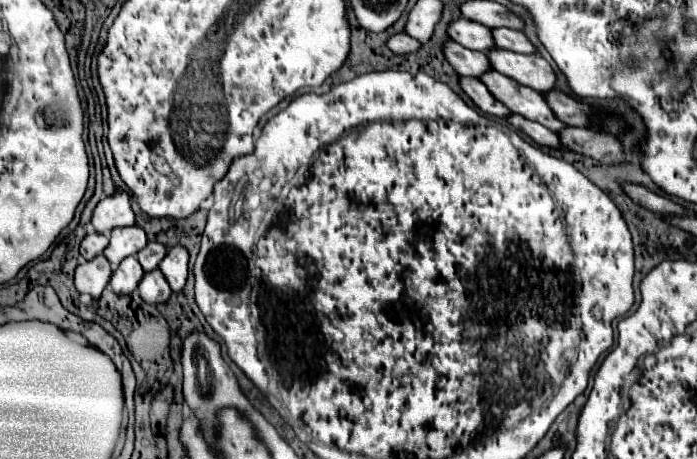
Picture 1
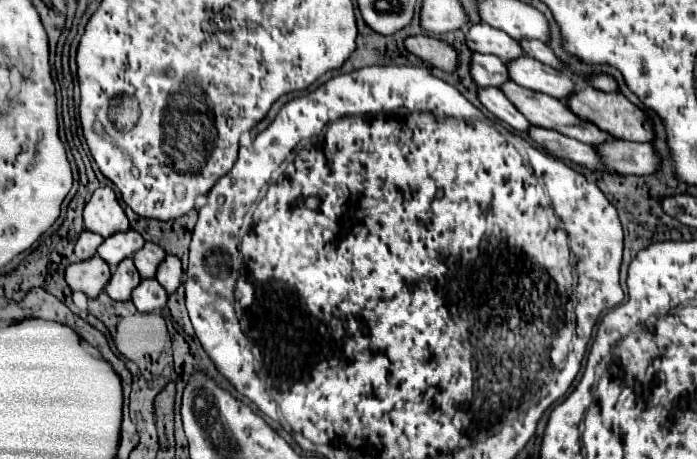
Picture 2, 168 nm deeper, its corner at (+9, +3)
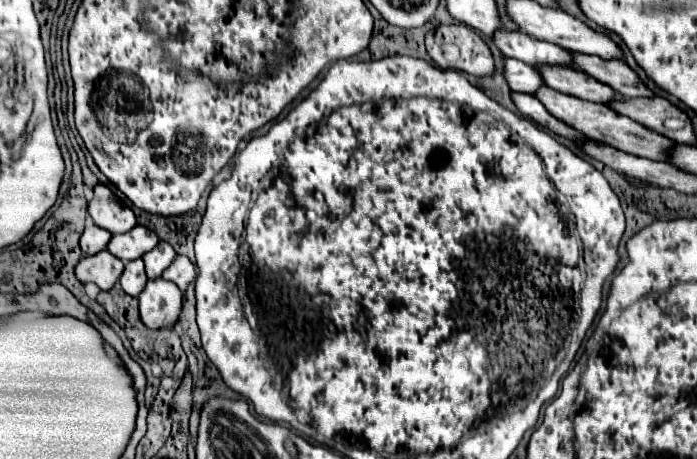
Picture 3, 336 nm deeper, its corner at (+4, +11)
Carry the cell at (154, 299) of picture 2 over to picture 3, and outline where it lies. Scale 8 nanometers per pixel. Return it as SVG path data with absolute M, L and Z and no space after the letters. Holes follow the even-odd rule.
M163 278L149 280L139 294L139 312L147 328L173 328L181 312L181 290Z

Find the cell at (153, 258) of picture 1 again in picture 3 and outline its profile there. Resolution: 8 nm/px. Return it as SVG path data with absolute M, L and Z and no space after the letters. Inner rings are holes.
M159 242L153 250L149 250L145 256L143 256L143 262L145 262L145 272L147 272L147 278L153 280L153 278L159 278L161 272L173 262L175 258L175 250L169 242Z

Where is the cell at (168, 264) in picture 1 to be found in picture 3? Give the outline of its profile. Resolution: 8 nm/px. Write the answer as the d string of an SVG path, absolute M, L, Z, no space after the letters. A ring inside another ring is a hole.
M177 256L173 260L173 264L163 272L163 278L175 282L181 290L185 290L187 284L195 280L195 276L197 276L195 264L187 256Z

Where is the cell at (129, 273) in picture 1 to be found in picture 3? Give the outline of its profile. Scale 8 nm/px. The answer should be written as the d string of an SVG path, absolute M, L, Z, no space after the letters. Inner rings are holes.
M141 258L131 260L131 262L125 264L125 270L121 274L119 284L121 284L123 292L129 294L129 296L139 296L141 294L141 290L147 284L147 276L145 276L145 268L143 268L143 260Z

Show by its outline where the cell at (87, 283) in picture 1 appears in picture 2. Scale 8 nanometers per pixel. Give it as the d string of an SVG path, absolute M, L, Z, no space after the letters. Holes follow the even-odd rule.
M92 256L92 260L76 262L66 268L68 286L72 290L84 292L90 298L96 298L104 290L110 276L110 266L100 256Z

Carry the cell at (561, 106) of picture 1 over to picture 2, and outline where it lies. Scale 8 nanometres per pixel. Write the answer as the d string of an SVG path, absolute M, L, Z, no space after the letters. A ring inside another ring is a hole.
M586 88L586 90L580 90L574 96L570 96L570 100L566 100L566 104L570 104L570 108L580 118L594 122L598 128L604 128L618 140L630 140L630 142L652 142L654 140L654 132L646 130L648 114L644 110L640 110L638 106L634 106L622 94L606 94L606 92L596 92L594 88Z

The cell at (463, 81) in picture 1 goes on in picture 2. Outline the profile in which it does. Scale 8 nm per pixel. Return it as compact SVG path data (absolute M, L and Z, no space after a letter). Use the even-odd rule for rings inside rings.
M480 88L478 98L494 116L498 116L502 122L512 126L514 130L518 130L518 132L528 132L530 130L530 122L516 110L516 106L504 96L502 90L498 90L498 88Z

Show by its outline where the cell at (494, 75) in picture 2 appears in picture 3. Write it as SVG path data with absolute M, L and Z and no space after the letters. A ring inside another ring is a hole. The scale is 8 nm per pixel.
M503 60L503 76L513 92L527 92L535 94L539 86L543 86L541 76L535 72L533 66L521 64L519 60Z

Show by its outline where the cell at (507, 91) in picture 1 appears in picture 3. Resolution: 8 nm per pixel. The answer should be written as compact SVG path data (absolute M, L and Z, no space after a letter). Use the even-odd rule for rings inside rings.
M541 88L541 92L537 92L537 100L541 100L541 104L547 108L549 114L557 116L557 120L569 124L571 128L575 128L577 132L581 132L583 136L591 138L591 140L597 140L597 142L605 142L605 144L611 144L627 154L633 154L633 156L641 156L641 158L649 158L649 160L667 160L667 152L669 148L675 144L671 140L667 140L665 136L613 112L609 106L605 104L595 104L595 102L585 102L581 98L575 98L575 96L569 96L569 94L561 94L561 92L555 92L551 88Z

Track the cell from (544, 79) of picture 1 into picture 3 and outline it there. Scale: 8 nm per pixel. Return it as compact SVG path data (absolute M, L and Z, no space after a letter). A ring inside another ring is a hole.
M541 64L535 66L537 72L541 72L541 78L545 80L545 84L557 92L563 94L573 94L581 100L589 100L589 102L599 102L599 104L607 104L611 100L615 100L615 92L597 82L595 78L591 78L589 74L569 66L569 68L561 68L561 64L551 66L549 68L541 68Z

